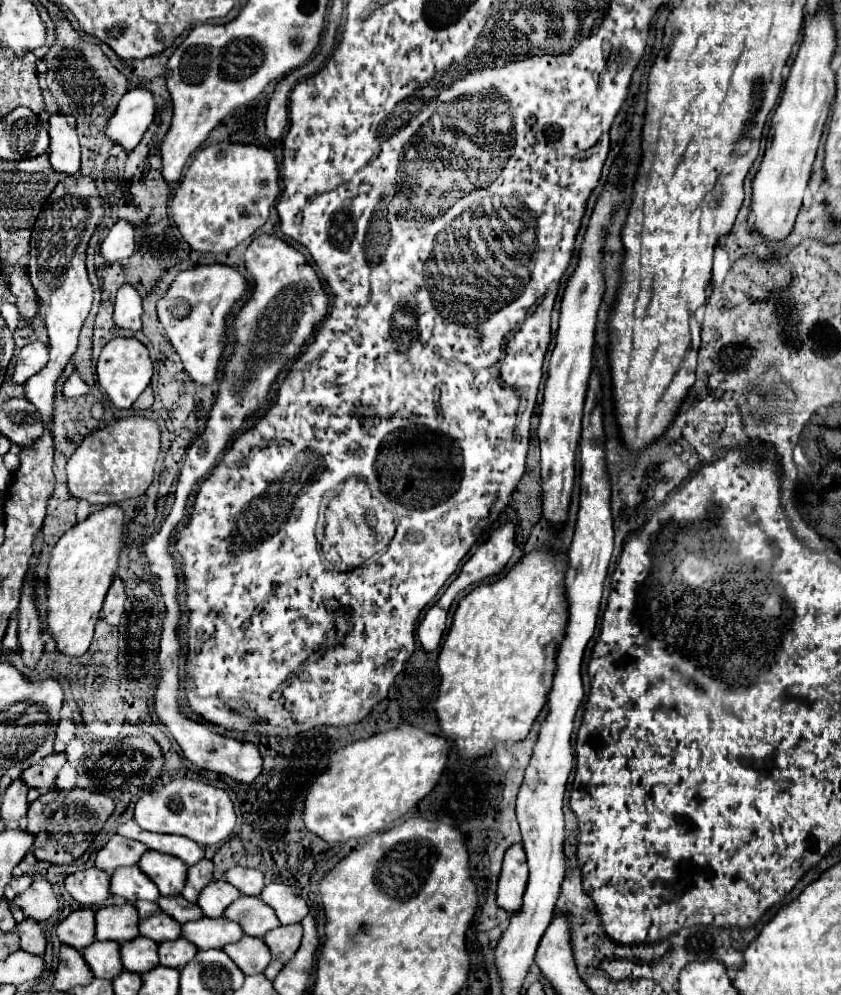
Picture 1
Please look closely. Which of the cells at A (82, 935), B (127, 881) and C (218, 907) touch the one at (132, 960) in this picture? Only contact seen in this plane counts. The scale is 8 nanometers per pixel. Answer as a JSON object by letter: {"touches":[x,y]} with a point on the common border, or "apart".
{"A":"apart","B":"apart","C":"apart"}

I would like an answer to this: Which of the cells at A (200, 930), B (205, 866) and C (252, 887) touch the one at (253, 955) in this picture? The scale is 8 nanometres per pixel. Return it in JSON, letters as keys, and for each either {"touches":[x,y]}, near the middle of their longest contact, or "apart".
{"A":{"touches":[233,942]},"B":"apart","C":"apart"}

